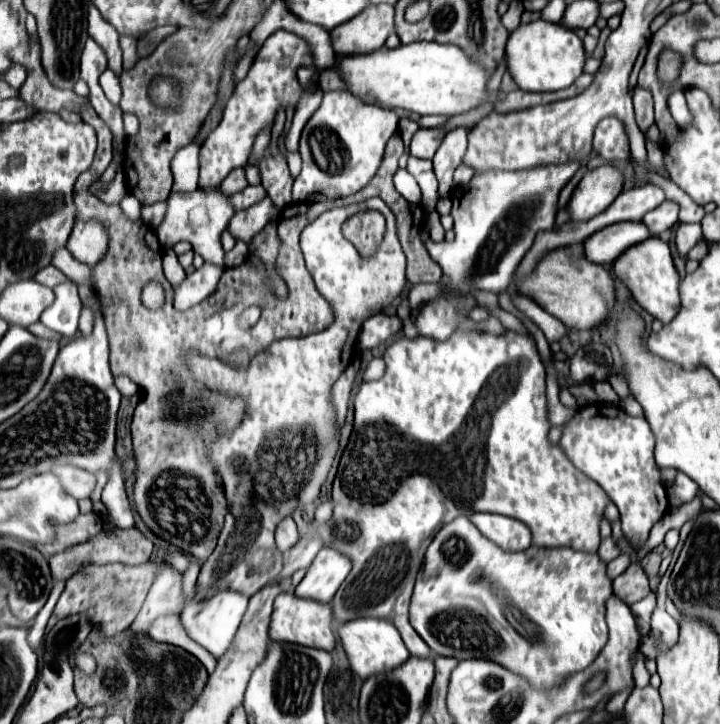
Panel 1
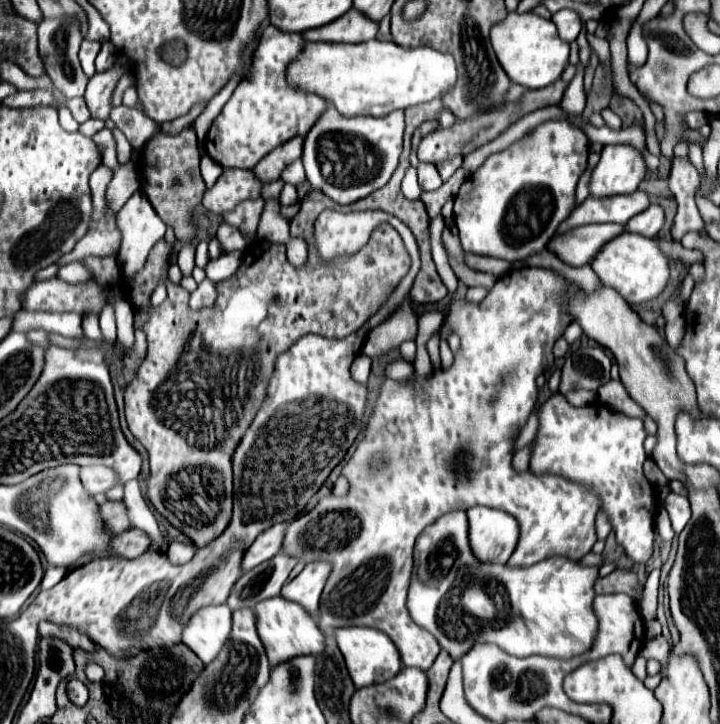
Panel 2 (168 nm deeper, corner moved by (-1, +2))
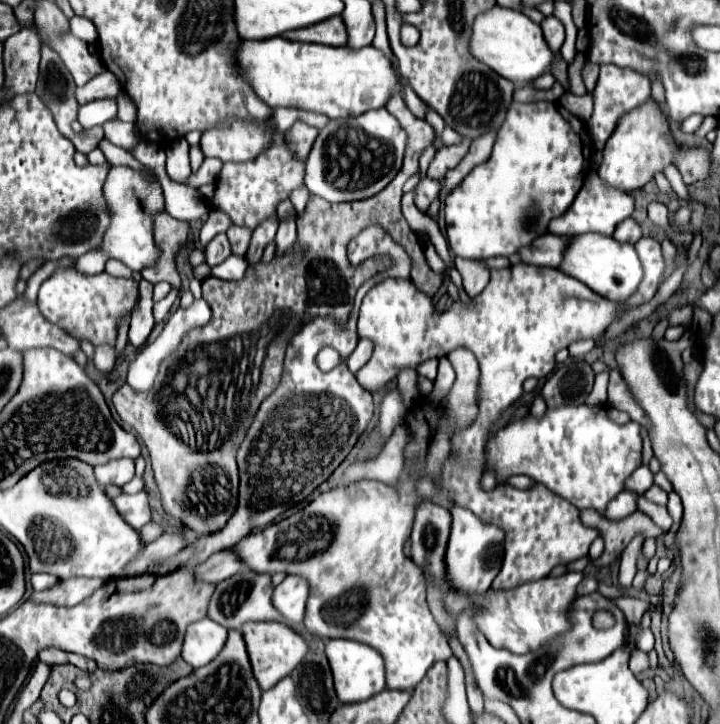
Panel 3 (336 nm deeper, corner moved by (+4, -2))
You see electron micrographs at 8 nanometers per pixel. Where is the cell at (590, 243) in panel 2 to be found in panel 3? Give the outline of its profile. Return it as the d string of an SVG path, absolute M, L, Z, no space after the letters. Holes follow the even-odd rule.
M541 235L529 247L521 247L517 251L521 263L537 265L537 267L559 267L563 259L563 251L569 237L559 235Z

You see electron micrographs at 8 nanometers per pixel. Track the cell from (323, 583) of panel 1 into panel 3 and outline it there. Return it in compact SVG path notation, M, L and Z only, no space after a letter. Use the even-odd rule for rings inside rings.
M287 575L273 591L273 607L289 621L303 621L309 585L297 575Z

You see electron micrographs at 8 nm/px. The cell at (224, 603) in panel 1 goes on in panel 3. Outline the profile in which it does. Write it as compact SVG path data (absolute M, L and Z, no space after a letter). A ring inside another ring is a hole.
M207 617L189 625L185 633L181 657L193 667L199 669L213 661L227 641L227 631L219 623L209 621Z

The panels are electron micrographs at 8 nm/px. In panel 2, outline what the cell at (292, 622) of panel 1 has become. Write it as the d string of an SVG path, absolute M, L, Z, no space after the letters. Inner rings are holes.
M270 597L262 603L256 605L254 609L256 619L258 619L258 635L266 647L270 665L282 663L282 659L292 659L294 655L320 655L326 647L324 633L320 631L316 619L298 603L288 601L284 597Z

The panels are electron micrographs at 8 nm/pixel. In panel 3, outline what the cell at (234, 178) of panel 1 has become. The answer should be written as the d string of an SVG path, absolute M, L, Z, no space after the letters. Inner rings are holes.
M295 121L295 125L291 127L291 131L287 135L287 145L295 153L297 159L301 159L301 161L307 159L317 133L319 133L317 127L311 127L311 125L303 123L303 121Z

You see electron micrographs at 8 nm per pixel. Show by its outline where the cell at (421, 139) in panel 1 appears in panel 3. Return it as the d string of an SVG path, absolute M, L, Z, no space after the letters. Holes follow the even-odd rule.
M463 139L459 145L451 145L451 147L445 147L443 145L435 153L435 157L433 157L433 161L431 161L429 169L427 169L427 177L429 179L435 179L435 181L443 179L449 169L453 169L453 167L459 165L459 161L469 151L469 145L471 145L471 139Z

